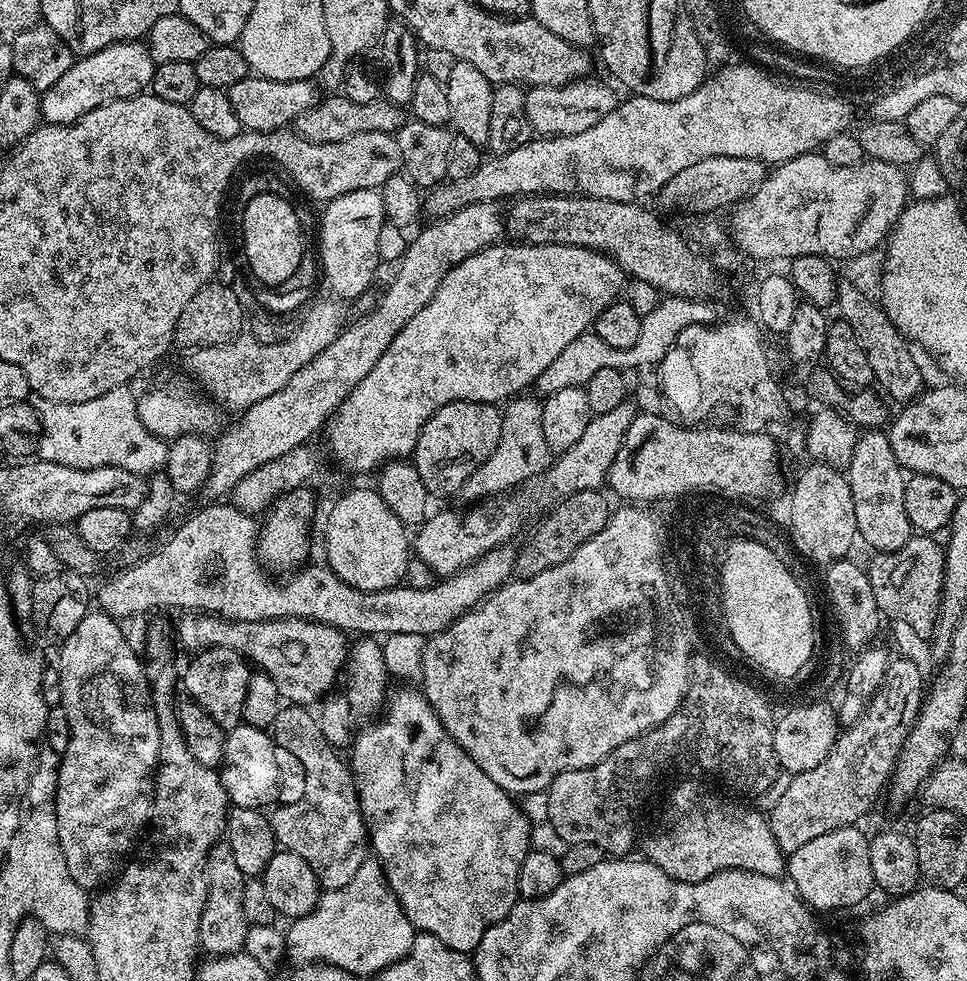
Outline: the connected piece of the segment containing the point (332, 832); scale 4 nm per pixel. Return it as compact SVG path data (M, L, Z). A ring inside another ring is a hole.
M299 704L281 706L278 710L278 718L274 718L270 735L280 748L290 750L298 762L302 762L302 770L306 774L306 794L298 798L293 804L281 804L271 813L272 829L276 835L277 845L281 849L298 854L298 858L305 860L314 870L321 889L346 886L350 877L362 866L364 860L369 859L370 845L368 842L368 827L364 821L364 815L360 809L360 799L356 793L356 777L352 769L346 763L339 751L323 737L319 728L317 717L307 707Z

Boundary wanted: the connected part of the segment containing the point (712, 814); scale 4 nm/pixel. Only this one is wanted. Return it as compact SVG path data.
M688 784L678 785L668 804L668 821L661 832L654 833L645 842L643 859L658 866L658 870L666 870L670 878L691 884L702 882L722 870L746 870L783 877L786 853L780 849L778 842L774 842L768 816L756 808L747 808L744 805L747 803L724 796L699 792Z

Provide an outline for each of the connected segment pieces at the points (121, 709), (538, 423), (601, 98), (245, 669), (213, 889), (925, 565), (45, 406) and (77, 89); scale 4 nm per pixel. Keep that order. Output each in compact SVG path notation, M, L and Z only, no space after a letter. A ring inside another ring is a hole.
M89 610L82 622L78 622L74 634L59 645L60 704L70 718L70 746L66 746L59 757L56 825L62 858L66 858L66 870L70 870L70 878L74 878L74 882L85 890L107 885L119 873L126 857L137 847L142 833L149 827L152 804L156 800L160 739L158 718L152 705L152 689L148 686L146 664L141 653L132 649L131 642L120 628L123 628L121 621L115 616Z
M521 394L505 403L502 408L504 421L502 434L498 438L498 446L494 446L494 454L466 478L462 496L472 502L480 502L483 496L492 496L495 492L511 493L535 480L540 473L548 469L554 459L550 446L546 446L546 434L542 431L543 403L539 399L531 400L528 394Z
M592 79L573 80L571 84L563 84L560 88L528 88L524 93L524 118L527 127L540 136L569 136L582 134L582 130L590 130L590 126L602 122L602 118L606 118L606 114L616 108L618 96L612 93L610 85Z
M205 648L189 660L192 661L189 662L188 669L185 672L183 669L182 672L183 691L194 702L198 702L198 706L202 706L202 710L206 710L206 714L218 722L218 726L226 730L236 727L244 714L246 686L253 673L249 661L239 652L225 648Z
M217 842L208 855L208 893L206 906L202 906L200 947L209 957L234 955L243 949L249 928L246 914L242 914L242 890L246 877L238 865L227 842Z
M916 534L896 552L876 552L873 560L866 564L870 578L870 590L874 590L874 602L878 602L881 613L900 624L905 624L916 636L931 637L936 629L940 613L940 601L944 598L944 548L941 541L928 534Z
M128 386L106 390L106 394L90 398L90 402L73 404L50 402L36 396L34 407L40 415L40 438L35 451L39 459L75 468L118 466L142 477L163 469L168 444L142 426L138 418L137 397L134 392L132 396L132 390Z
M123 40L92 56L73 59L70 70L40 94L40 119L45 124L73 124L98 106L139 96L151 85L156 66L148 53L147 43L134 40Z

